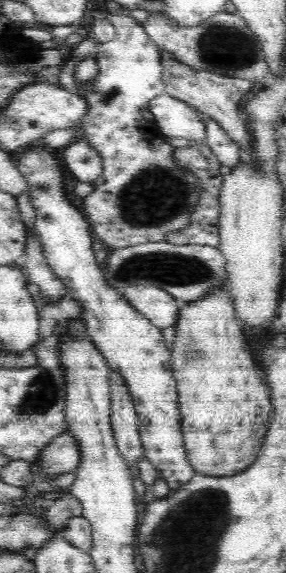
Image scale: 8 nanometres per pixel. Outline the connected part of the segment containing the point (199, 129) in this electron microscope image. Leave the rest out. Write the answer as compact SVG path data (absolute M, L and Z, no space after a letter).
M168 94L156 96L148 106L160 134L196 142L206 139L206 116L193 106Z

